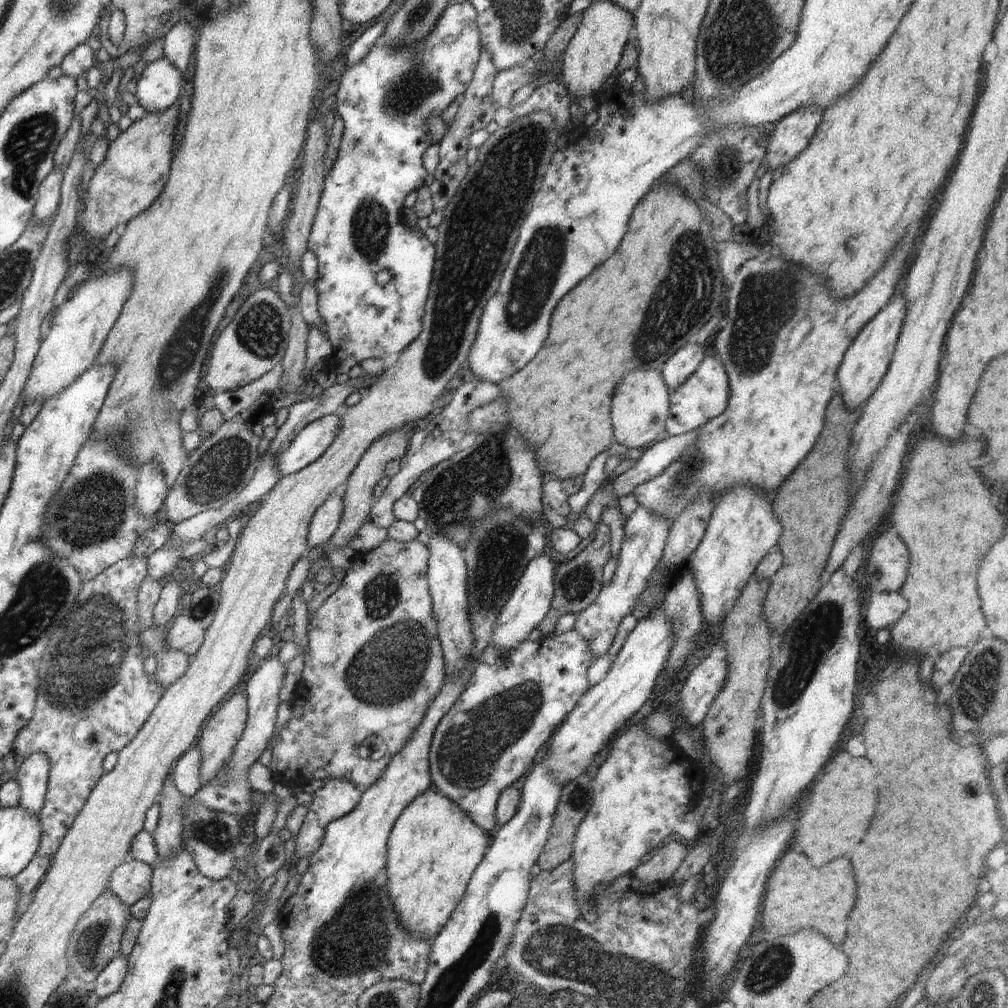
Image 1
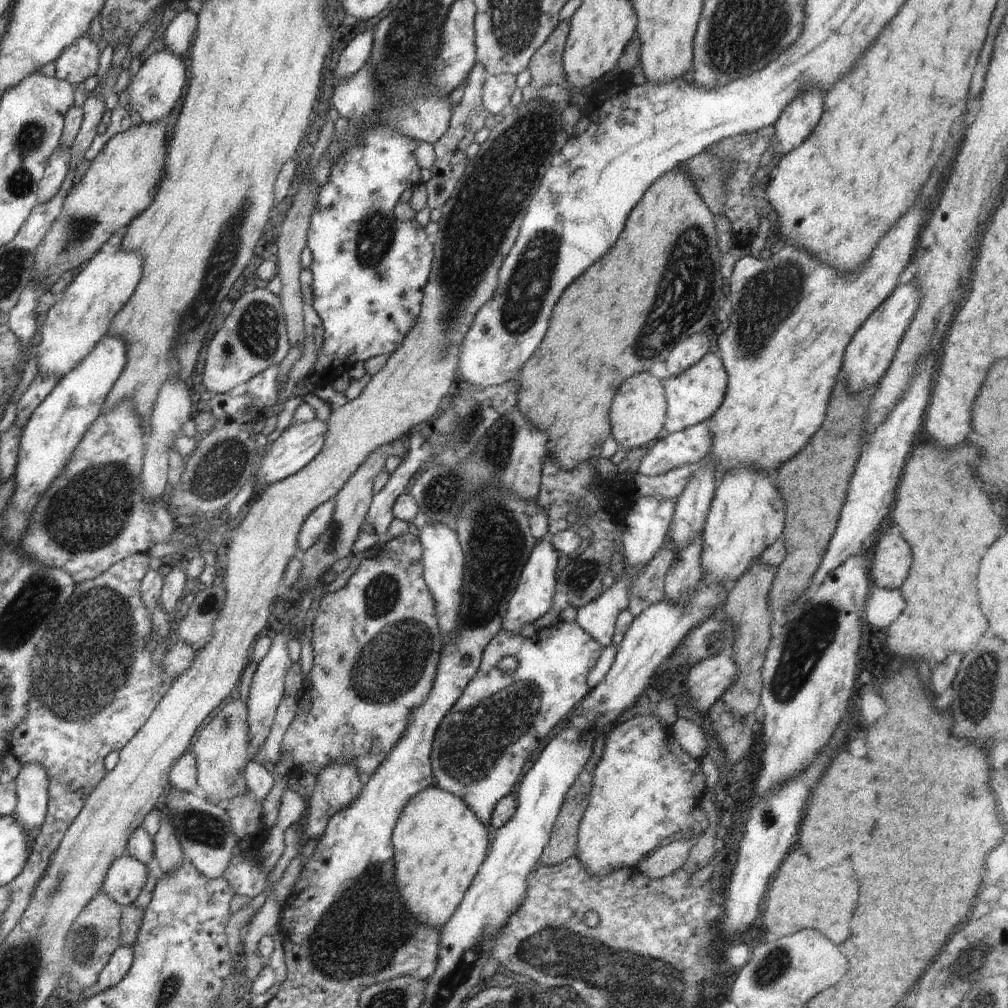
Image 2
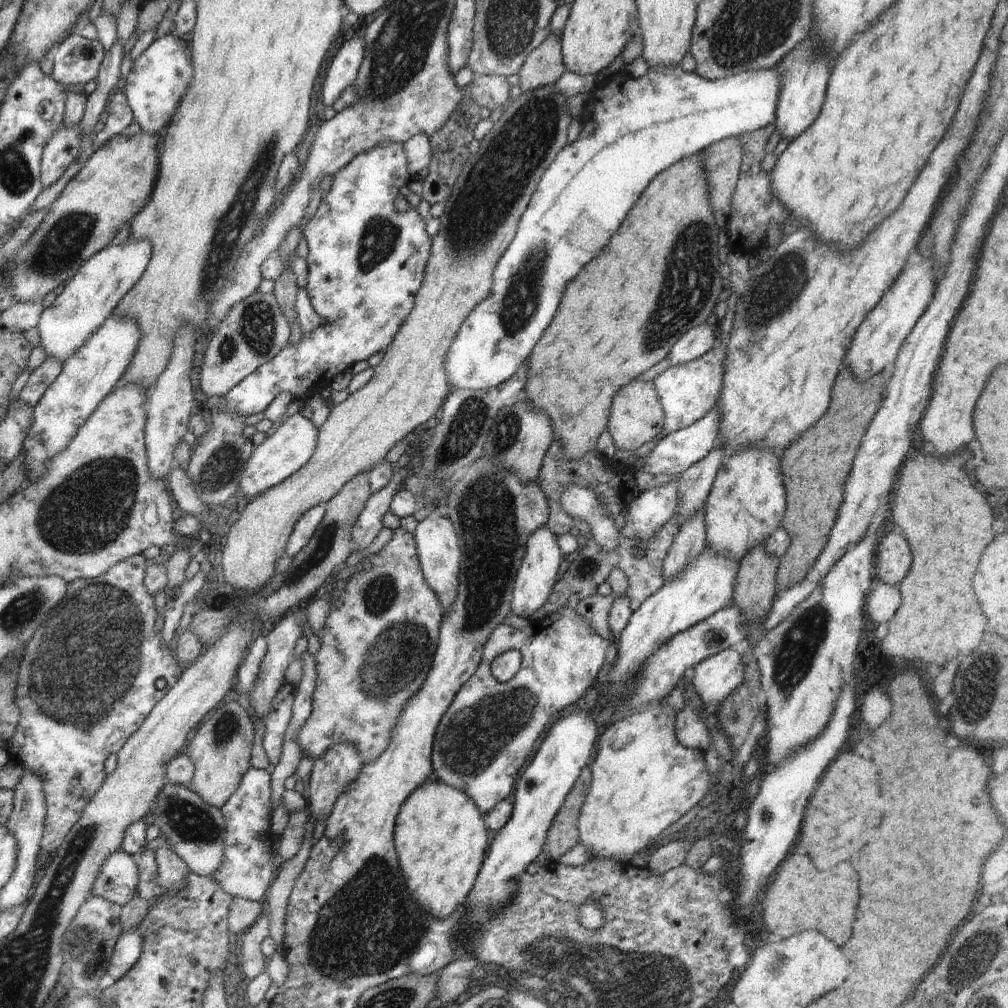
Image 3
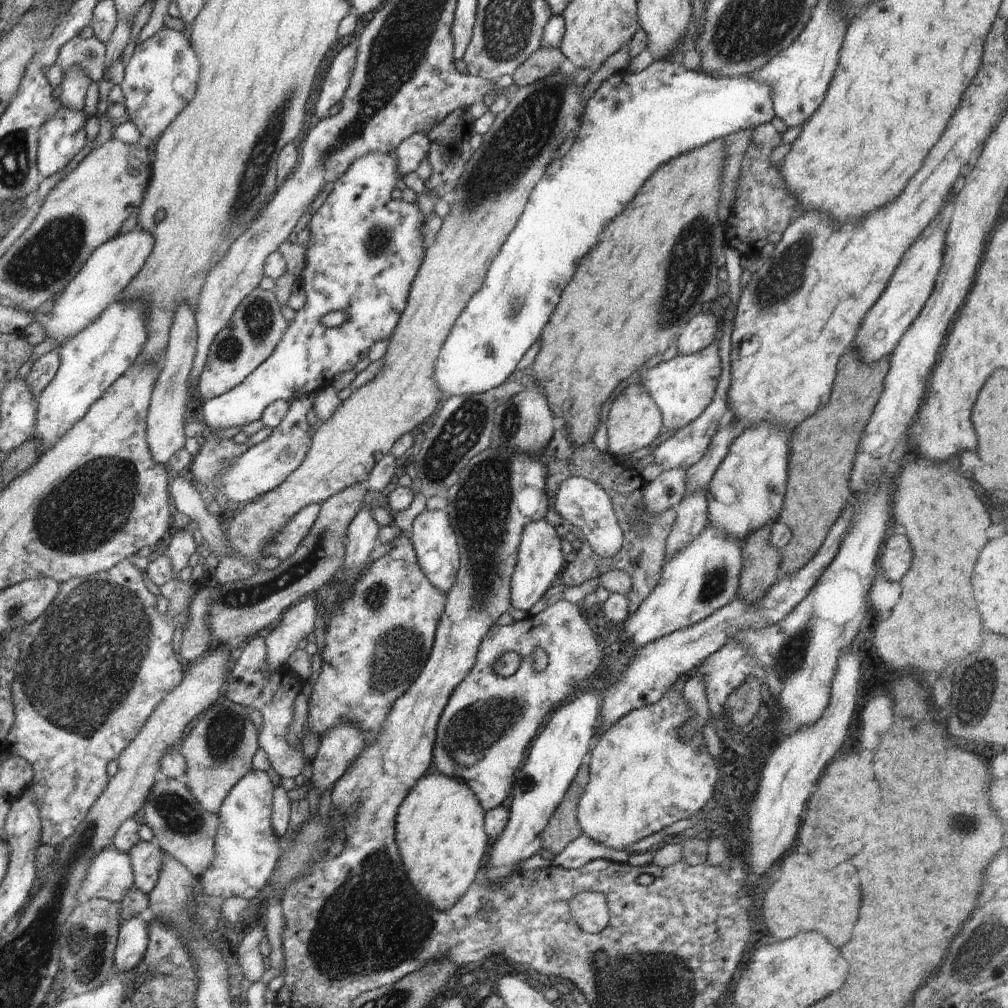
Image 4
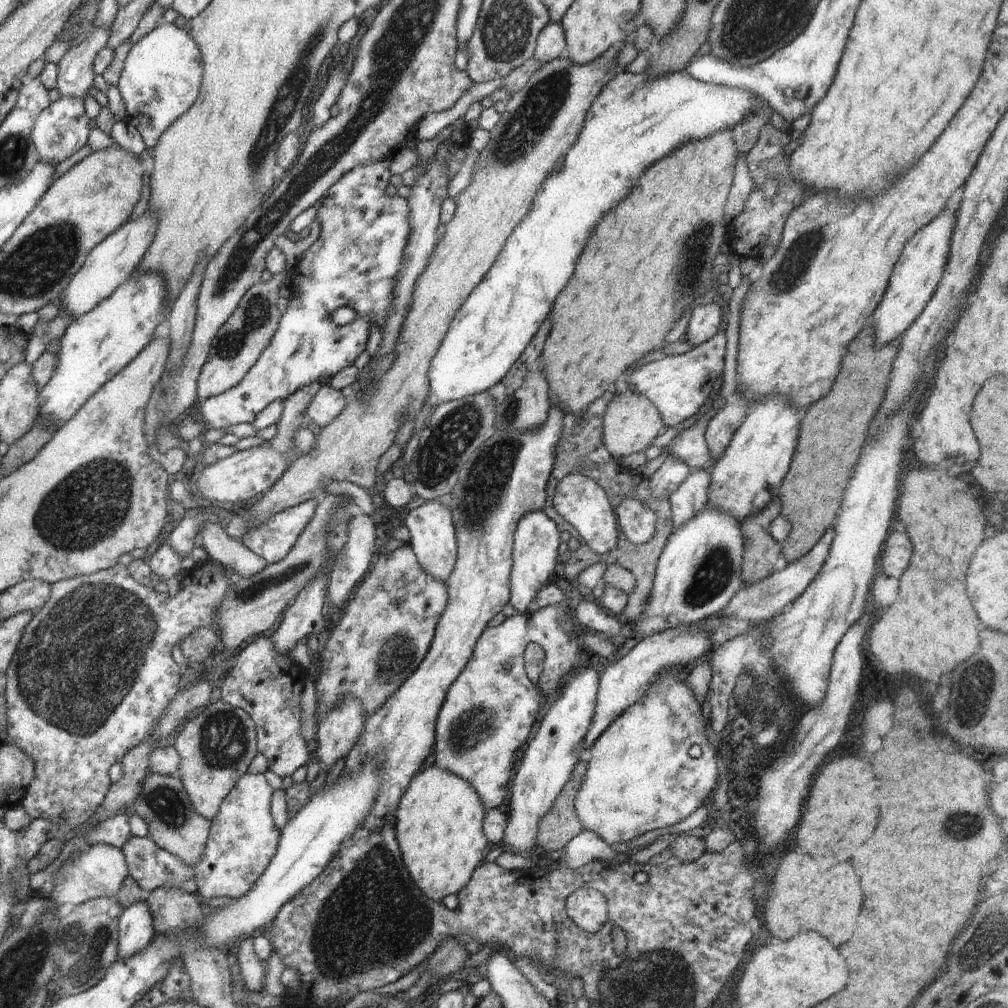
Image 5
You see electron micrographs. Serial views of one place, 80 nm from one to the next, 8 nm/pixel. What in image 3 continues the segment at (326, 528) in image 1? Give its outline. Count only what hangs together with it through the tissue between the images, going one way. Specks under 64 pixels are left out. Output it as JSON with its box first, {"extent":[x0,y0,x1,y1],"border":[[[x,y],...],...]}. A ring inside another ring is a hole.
{"extent":[283,503,326,557],"border":[[[323,503],[319,506],[314,506],[314,508],[310,508],[310,510],[304,512],[298,518],[298,522],[296,522],[296,526],[294,526],[294,530],[292,530],[290,538],[288,538],[288,544],[286,544],[286,550],[283,553],[284,555],[294,557],[304,549],[304,546],[308,544],[308,540],[318,530],[325,511],[326,508]]]}

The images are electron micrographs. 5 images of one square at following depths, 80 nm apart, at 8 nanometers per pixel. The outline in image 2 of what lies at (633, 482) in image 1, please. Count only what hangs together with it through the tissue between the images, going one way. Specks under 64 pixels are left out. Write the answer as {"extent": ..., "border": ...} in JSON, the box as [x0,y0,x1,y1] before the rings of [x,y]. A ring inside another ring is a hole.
{"extent":[636,421,712,476],"border":[[[707,421],[670,433],[648,447],[636,471],[646,476],[664,474],[669,470],[704,458],[712,440]]]}

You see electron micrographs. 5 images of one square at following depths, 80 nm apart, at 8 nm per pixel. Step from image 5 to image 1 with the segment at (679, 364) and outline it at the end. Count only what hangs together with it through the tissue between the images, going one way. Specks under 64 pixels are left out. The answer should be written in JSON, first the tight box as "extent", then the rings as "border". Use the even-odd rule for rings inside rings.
{"extent":[665,353,729,437],"border":[[[706,353],[696,372],[669,395],[670,408],[665,430],[671,437],[697,431],[726,410],[729,396],[729,378],[722,361],[714,353]]]}

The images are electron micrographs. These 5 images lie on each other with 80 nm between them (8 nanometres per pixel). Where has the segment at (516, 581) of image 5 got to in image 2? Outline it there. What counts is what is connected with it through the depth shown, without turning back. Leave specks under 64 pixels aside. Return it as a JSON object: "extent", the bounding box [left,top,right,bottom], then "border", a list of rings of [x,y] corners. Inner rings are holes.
{"extent":[501,532,560,635],"border":[[[548,532],[545,537],[533,548],[529,559],[525,562],[517,587],[508,601],[507,610],[503,615],[501,630],[512,635],[520,635],[524,624],[530,624],[544,616],[551,607],[555,593],[556,579],[558,574],[558,559],[560,554],[551,544],[551,534]]]}

